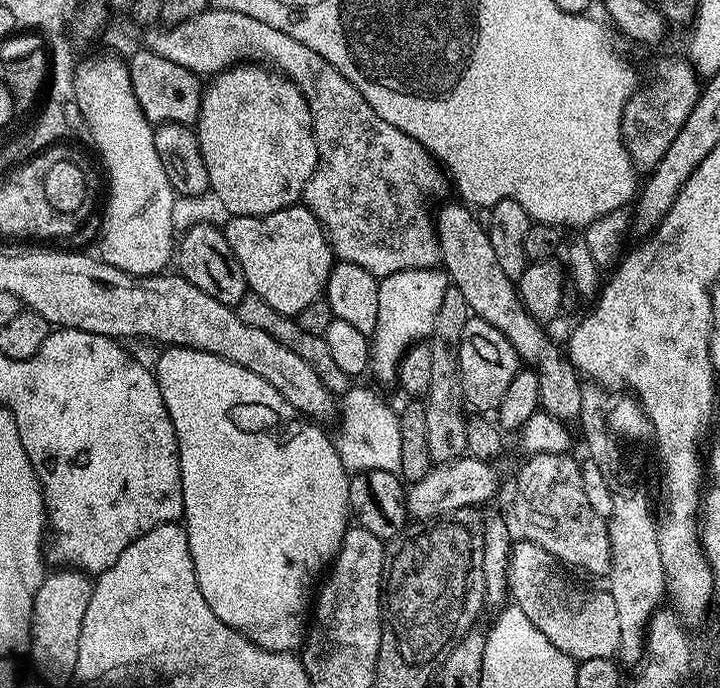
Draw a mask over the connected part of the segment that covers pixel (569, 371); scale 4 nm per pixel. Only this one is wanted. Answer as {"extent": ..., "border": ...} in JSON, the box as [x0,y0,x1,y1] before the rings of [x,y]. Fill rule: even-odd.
{"extent":[434,202,584,422],"border":[[[463,202],[455,203],[442,205],[440,213],[437,211],[434,216],[436,237],[440,243],[440,264],[444,271],[448,273],[451,287],[462,290],[462,298],[466,298],[469,313],[490,322],[490,326],[494,326],[494,330],[498,330],[506,338],[506,342],[510,342],[510,346],[514,346],[514,350],[521,361],[538,374],[541,409],[549,412],[551,416],[558,418],[561,422],[579,421],[580,411],[582,410],[582,390],[584,389],[580,373],[577,372],[576,367],[568,359],[565,349],[561,345],[559,348],[548,337],[548,332],[544,329],[547,327],[541,321],[533,318],[526,310],[526,306],[520,297],[517,281],[511,280],[503,272],[498,257],[494,255],[494,246],[490,246],[488,229],[482,223],[481,217],[479,220],[472,213],[475,211],[469,205]]]}

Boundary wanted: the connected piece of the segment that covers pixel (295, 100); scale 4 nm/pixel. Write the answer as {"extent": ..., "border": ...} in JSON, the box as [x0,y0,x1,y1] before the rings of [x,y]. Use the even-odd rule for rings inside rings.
{"extent":[194,62,318,216],"border":[[[241,62],[231,70],[217,72],[211,77],[212,84],[203,89],[200,100],[200,119],[194,125],[194,131],[200,149],[202,150],[202,158],[206,162],[206,170],[208,171],[208,187],[211,195],[216,195],[220,199],[222,207],[232,216],[265,216],[266,214],[274,214],[283,208],[290,208],[303,197],[306,190],[306,182],[310,182],[310,178],[316,172],[318,166],[318,146],[316,145],[316,135],[312,129],[312,115],[310,114],[310,106],[306,102],[306,98],[302,94],[302,90],[292,80],[286,76],[280,75],[279,72],[267,67],[261,66],[256,62]]]}

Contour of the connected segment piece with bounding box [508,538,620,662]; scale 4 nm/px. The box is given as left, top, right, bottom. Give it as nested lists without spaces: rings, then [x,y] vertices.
[[[520,538],[512,545],[512,554],[508,557],[508,590],[511,603],[516,604],[558,646],[567,656],[579,662],[590,658],[615,657],[620,650],[620,626],[618,624],[618,610],[614,606],[614,598],[607,590],[595,592],[592,588],[579,588],[564,572],[555,558],[544,552],[534,542]]]

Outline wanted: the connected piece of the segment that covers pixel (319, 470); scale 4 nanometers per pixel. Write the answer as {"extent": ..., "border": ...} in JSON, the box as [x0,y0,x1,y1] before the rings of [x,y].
{"extent":[154,347,350,652],"border":[[[165,347],[164,352],[154,363],[158,390],[162,390],[162,402],[166,402],[166,410],[170,414],[170,422],[174,426],[176,445],[180,455],[180,477],[182,478],[182,502],[184,514],[182,523],[184,532],[190,542],[192,569],[198,582],[198,590],[202,590],[202,598],[206,598],[206,606],[214,610],[234,630],[238,630],[250,642],[275,652],[296,652],[305,643],[306,625],[310,620],[310,597],[317,583],[316,575],[331,565],[344,541],[344,532],[350,527],[350,509],[348,506],[348,482],[350,474],[342,466],[342,458],[336,452],[331,435],[323,432],[319,423],[313,422],[297,412],[266,378],[258,378],[258,374],[250,374],[246,366],[238,366],[226,358],[218,358],[218,354],[206,354],[193,348]]]}

